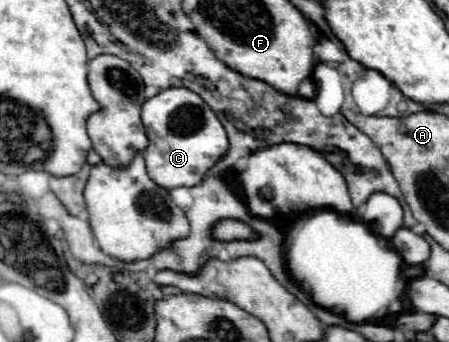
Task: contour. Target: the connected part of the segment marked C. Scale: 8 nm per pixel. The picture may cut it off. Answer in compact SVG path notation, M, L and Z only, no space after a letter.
M166 89L148 99L142 107L142 121L150 145L144 151L146 169L152 181L164 189L194 187L228 151L226 131L206 101L190 89Z

